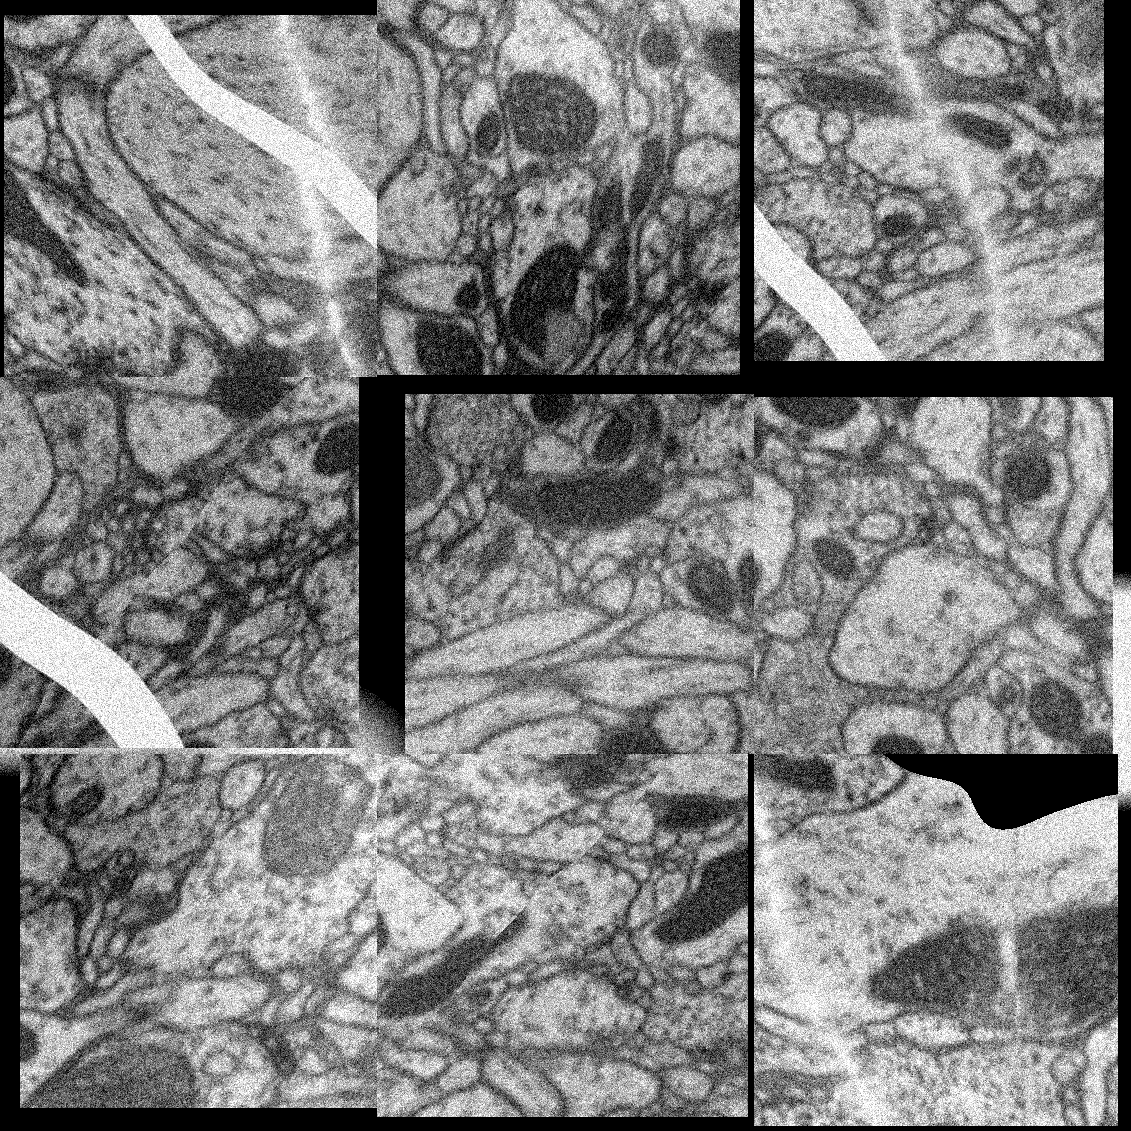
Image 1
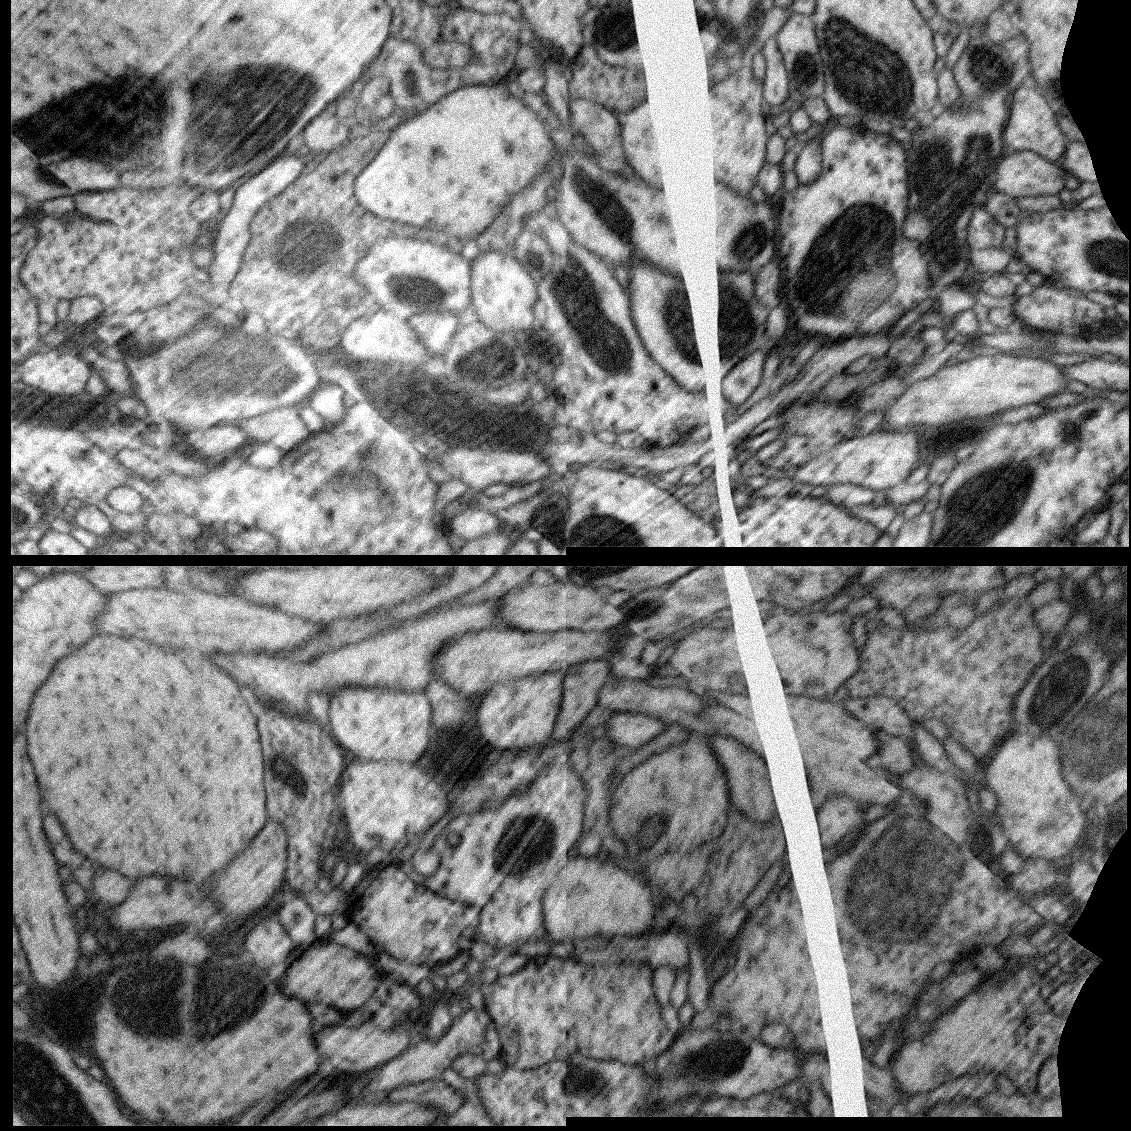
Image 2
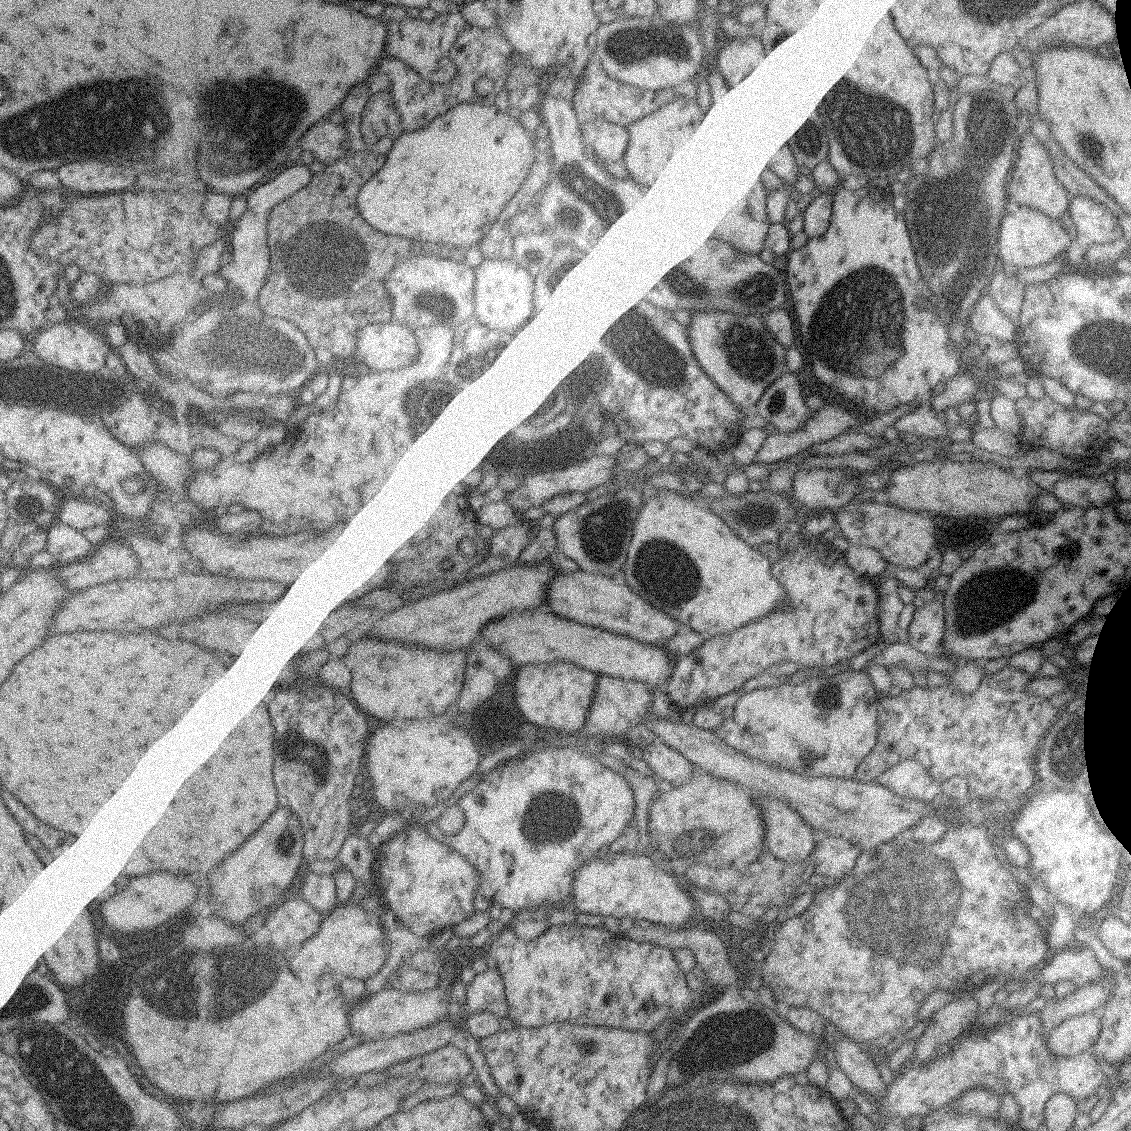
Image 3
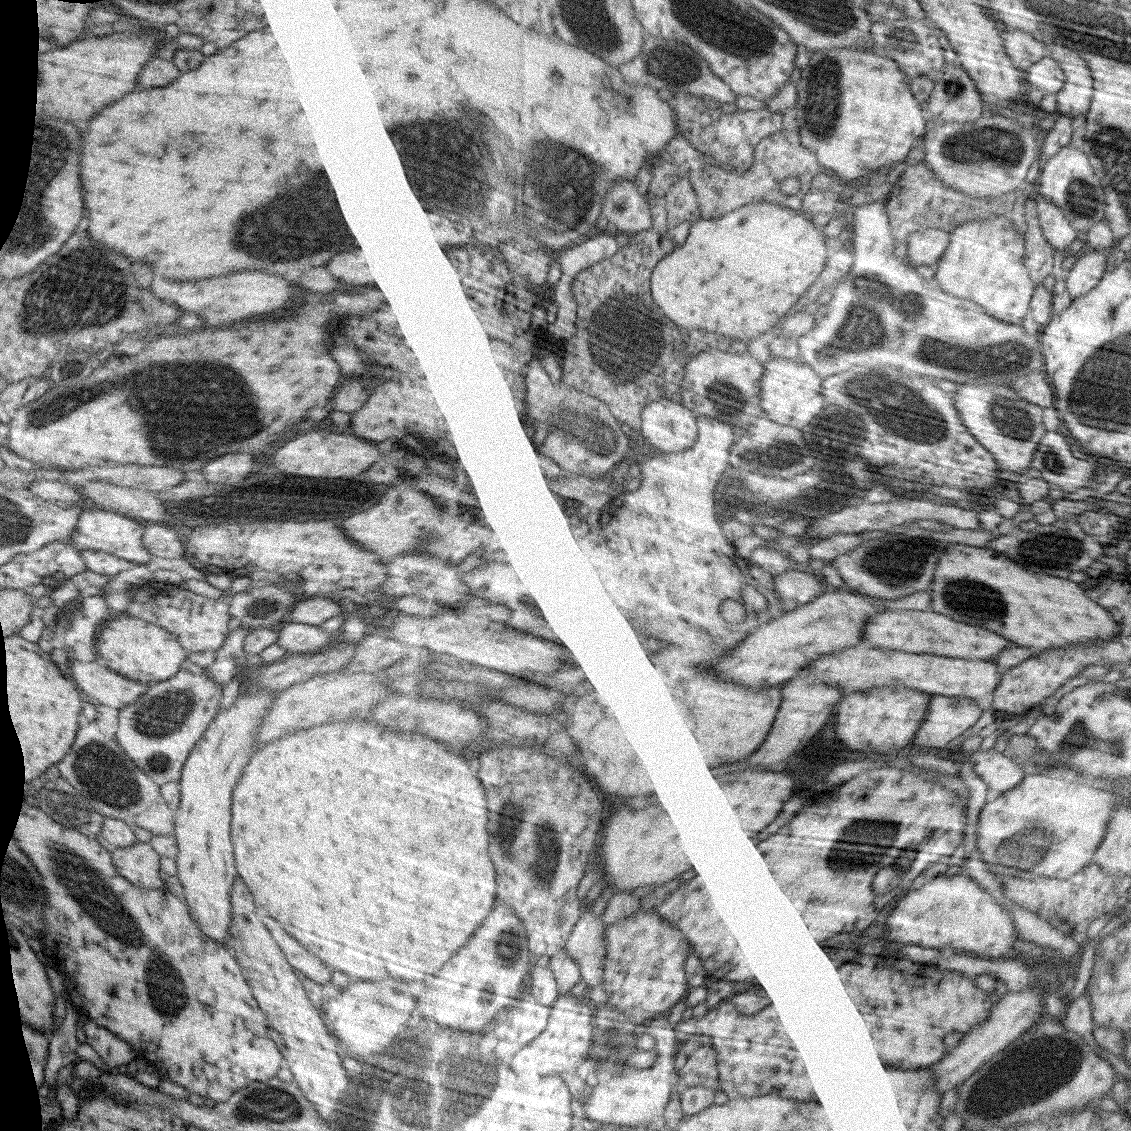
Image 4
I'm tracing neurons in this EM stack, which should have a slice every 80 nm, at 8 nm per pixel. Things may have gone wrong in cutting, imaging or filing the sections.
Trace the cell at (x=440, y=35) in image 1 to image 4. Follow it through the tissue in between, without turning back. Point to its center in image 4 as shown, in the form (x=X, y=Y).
(x=1048, y=76)

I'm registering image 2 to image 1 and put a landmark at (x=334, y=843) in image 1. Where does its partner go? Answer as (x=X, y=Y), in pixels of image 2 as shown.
(x=918, y=908)

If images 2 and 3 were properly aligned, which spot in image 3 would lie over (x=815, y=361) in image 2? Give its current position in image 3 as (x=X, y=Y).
(x=837, y=406)

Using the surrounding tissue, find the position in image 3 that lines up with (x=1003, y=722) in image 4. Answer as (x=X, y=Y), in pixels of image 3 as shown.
(x=679, y=718)

